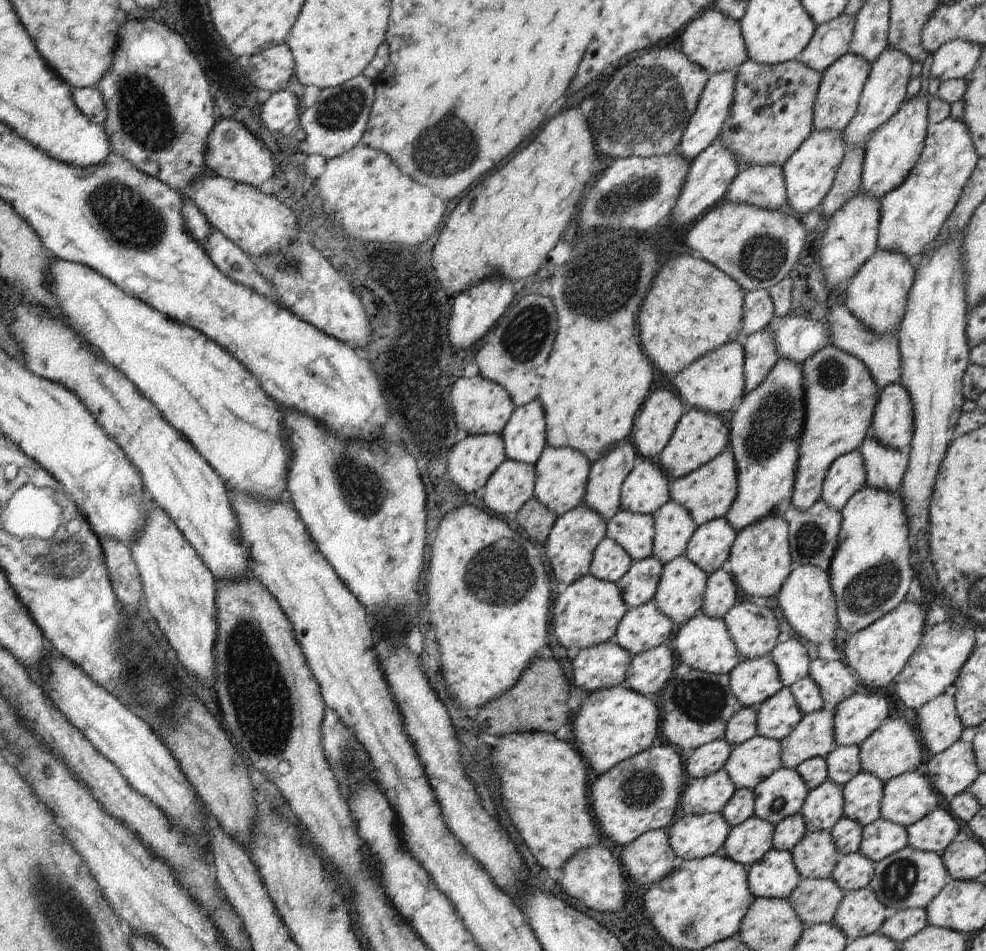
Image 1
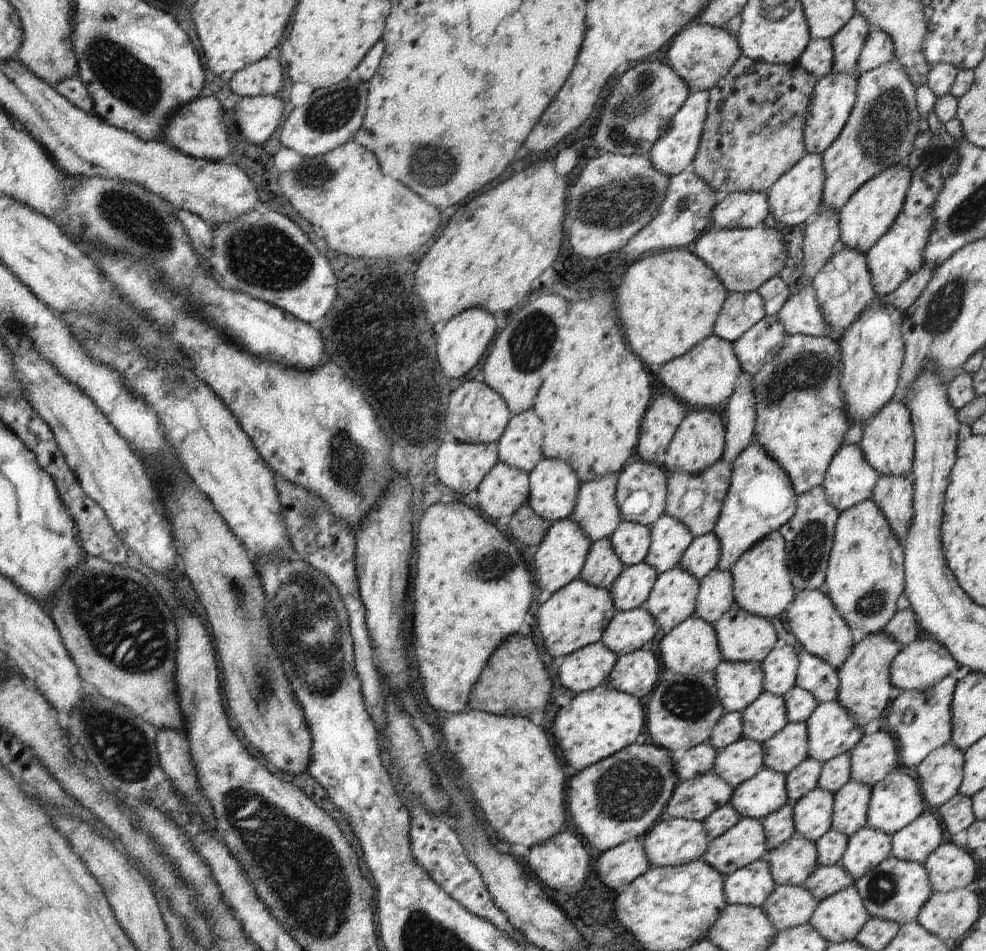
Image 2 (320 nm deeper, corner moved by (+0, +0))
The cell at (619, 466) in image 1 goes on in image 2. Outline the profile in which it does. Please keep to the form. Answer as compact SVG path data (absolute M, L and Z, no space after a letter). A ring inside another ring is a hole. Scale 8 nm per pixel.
M608 474L581 484L570 518L592 543L610 538L623 522L616 501L617 480L617 475Z

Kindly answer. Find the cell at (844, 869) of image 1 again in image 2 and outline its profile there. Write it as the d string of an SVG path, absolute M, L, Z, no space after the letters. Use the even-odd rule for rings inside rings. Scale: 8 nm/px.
M836 864L819 867L803 883L803 888L820 902L854 884L854 880L844 872L840 864Z

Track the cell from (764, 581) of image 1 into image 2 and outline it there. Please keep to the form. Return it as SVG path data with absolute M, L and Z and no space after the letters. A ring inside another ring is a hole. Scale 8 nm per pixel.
M772 532L760 542L746 550L730 570L733 581L734 599L737 606L749 614L766 619L780 616L787 611L794 598L794 586L786 567L786 546L780 532Z

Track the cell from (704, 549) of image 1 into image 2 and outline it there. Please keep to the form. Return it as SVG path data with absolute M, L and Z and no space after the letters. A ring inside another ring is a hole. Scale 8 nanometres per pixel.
M714 532L694 537L690 546L684 552L679 566L702 580L710 571L715 570L720 560L720 542Z

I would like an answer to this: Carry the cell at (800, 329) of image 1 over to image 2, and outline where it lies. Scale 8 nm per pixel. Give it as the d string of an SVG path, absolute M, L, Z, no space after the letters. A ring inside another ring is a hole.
M766 316L752 326L742 338L733 343L734 354L742 371L755 376L760 367L778 354L784 338L784 326L776 316Z

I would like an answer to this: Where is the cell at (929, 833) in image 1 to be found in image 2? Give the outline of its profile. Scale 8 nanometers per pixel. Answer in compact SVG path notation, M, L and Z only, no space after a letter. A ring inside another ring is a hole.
M924 812L911 824L891 836L891 855L900 861L913 861L923 864L928 856L943 844L939 817Z

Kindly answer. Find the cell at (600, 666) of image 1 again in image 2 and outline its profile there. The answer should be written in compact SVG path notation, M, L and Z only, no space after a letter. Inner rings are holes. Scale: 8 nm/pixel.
M600 641L586 646L571 653L558 668L560 684L577 695L593 690L604 685L618 658Z

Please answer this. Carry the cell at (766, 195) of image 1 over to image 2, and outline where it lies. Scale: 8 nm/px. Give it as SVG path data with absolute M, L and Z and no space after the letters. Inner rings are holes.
M732 192L722 195L711 213L710 227L755 228L770 214L766 192Z

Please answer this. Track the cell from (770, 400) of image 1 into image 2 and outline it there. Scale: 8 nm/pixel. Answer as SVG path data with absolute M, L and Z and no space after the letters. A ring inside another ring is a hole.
M752 438L752 442L732 462L731 470L730 489L713 531L720 542L720 560L717 568L722 571L732 570L746 550L789 522L794 516L797 498L788 474L758 444L756 438Z

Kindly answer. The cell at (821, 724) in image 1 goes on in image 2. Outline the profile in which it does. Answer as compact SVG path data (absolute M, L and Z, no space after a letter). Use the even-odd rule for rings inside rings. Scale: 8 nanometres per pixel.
M805 722L788 723L779 734L765 740L763 766L781 774L789 774L808 755L808 734Z

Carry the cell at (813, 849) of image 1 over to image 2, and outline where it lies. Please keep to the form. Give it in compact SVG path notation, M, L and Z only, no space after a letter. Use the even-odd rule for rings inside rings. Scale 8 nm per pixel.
M797 834L768 851L764 860L776 885L803 886L819 868L815 844Z

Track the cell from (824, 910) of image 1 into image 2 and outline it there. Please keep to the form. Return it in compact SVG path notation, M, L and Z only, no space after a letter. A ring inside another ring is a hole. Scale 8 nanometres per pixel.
M776 885L761 910L771 920L778 932L809 923L815 907L819 904L803 886Z

